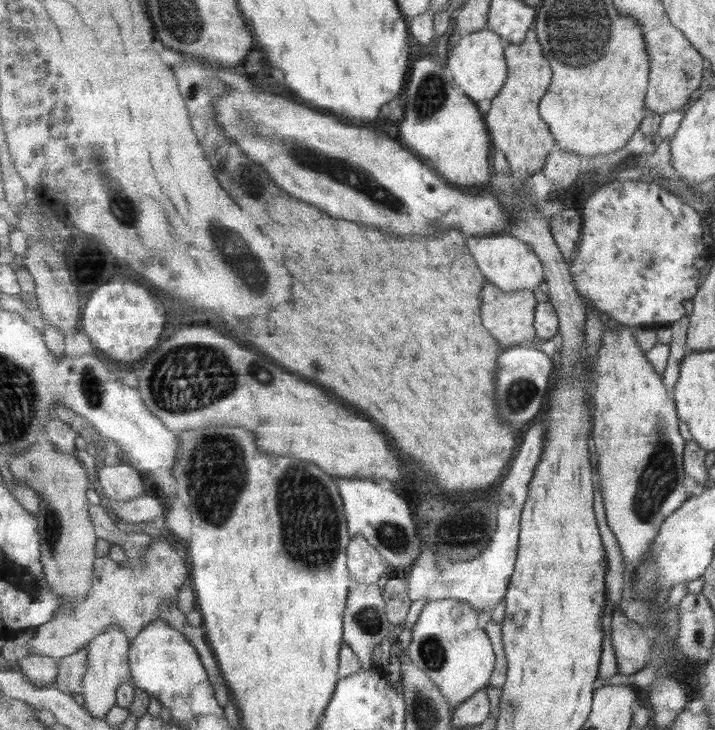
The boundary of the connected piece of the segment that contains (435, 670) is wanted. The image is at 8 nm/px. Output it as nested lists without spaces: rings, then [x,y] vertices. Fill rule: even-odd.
[[[456,598],[427,602],[413,625],[407,650],[455,708],[489,686],[496,667],[496,652],[488,632],[480,627],[480,613],[469,601]]]

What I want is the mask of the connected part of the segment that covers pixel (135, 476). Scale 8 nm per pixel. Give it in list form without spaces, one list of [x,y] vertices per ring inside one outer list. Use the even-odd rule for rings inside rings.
[[[130,464],[99,467],[99,485],[105,496],[114,501],[130,501],[145,495],[141,473]]]

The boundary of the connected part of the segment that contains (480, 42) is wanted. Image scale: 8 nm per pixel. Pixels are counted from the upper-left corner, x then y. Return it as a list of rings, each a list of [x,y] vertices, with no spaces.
[[[489,28],[465,34],[458,40],[454,49],[449,51],[447,65],[453,73],[457,88],[476,103],[481,100],[493,100],[505,87],[509,76],[506,47],[502,36]]]

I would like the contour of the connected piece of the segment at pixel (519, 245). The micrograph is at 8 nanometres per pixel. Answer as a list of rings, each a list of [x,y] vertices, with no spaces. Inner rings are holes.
[[[509,234],[473,236],[469,238],[468,245],[487,282],[496,284],[504,292],[524,289],[534,292],[539,284],[545,281],[545,267],[540,256],[537,256],[532,245],[515,236]]]

